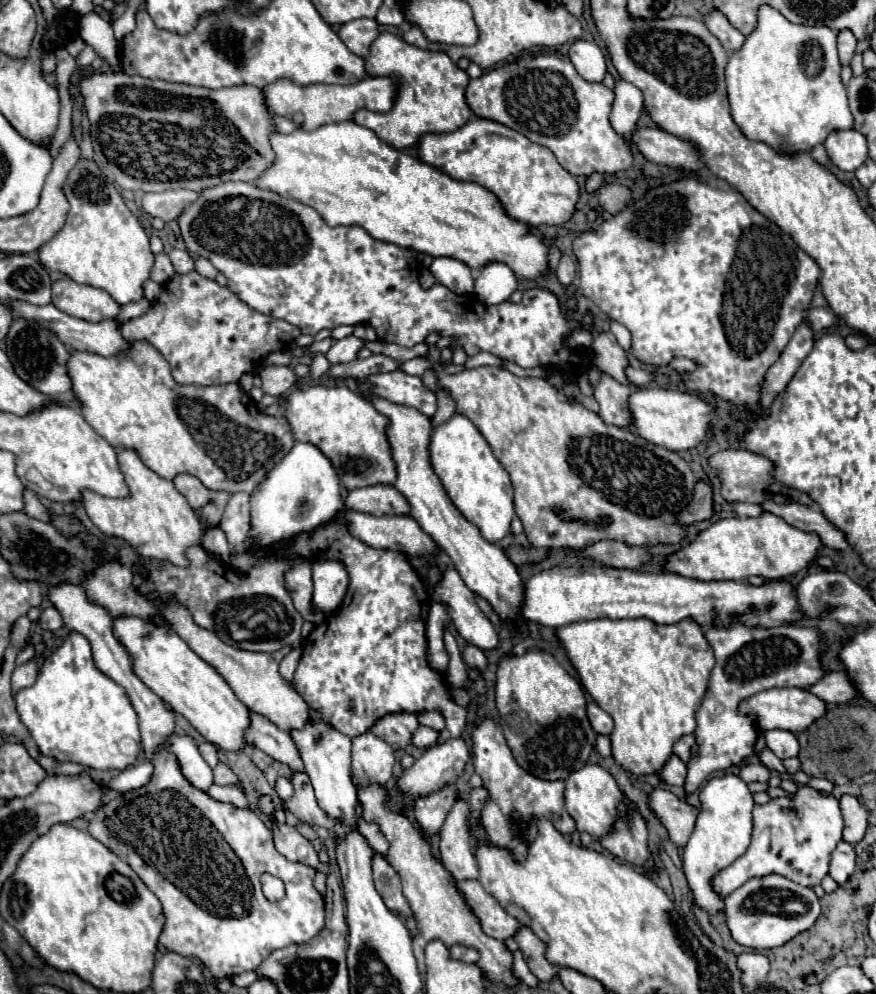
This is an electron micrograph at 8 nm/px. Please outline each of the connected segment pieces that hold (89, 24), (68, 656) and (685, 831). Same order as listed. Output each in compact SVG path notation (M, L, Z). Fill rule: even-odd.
M90 12L78 20L78 34L82 40L94 48L94 52L108 64L108 66L118 66L118 52L120 44L114 38L112 26L96 12Z
M70 632L62 646L56 648L52 656L44 660L36 682L16 694L16 708L20 720L30 730L40 752L46 756L54 756L58 762L78 762L86 768L96 770L124 770L132 766L138 754L142 752L138 718L132 704L128 702L128 696L124 694L124 688L100 670L96 670L90 652L90 642L82 634Z
M654 790L650 794L650 808L666 826L670 840L676 846L686 846L700 808L694 808L684 798L678 798L668 790Z

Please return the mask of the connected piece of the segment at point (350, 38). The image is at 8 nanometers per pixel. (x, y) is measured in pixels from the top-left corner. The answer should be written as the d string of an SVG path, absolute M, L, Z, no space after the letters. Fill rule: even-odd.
M368 18L352 20L352 22L342 24L338 36L342 38L342 42L346 44L346 48L350 52L366 58L372 42L378 36L378 24L376 24L376 20L368 20Z

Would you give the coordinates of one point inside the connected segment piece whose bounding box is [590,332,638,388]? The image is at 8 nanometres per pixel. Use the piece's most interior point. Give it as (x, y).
(608, 356)

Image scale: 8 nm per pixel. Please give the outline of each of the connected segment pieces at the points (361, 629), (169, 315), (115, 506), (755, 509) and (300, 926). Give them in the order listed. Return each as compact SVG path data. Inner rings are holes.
M344 514L336 516L324 526L312 530L312 534L300 534L300 538L292 538L292 542L284 542L284 546L272 546L272 552L282 554L290 560L306 558L310 562L338 560L346 566L350 584L348 592L332 616L328 616L322 624L314 626L310 636L302 644L302 658L294 672L294 688L306 700L306 704L316 710L324 722L328 722L338 732L354 738L370 730L370 726L394 712L438 712L444 716L444 730L438 734L438 744L462 736L466 728L466 708L456 704L450 694L450 684L444 674L434 670L426 656L426 618L430 610L430 590L424 588L422 576L410 566L408 558L402 552L392 550L374 550L368 544L352 538L348 530L344 530Z
M196 270L182 276L176 274L162 286L162 294L150 312L124 322L120 330L128 342L150 342L170 364L174 380L184 386L238 382L240 376L252 372L268 352L288 348L300 334L296 326L252 310L228 288L200 276Z
M118 450L118 462L126 484L130 486L130 498L104 498L96 492L84 492L82 504L88 518L106 536L124 538L124 542L128 542L128 546L144 558L170 562L174 566L188 566L186 550L190 546L200 546L204 538L204 526L196 512L174 488L174 482L156 476L132 450Z
M740 502L740 504L734 504L732 508L734 508L734 512L736 512L738 516L750 516L750 518L754 516L754 518L756 518L756 516L762 514L762 506L758 506L758 504L742 504L742 502Z
M168 750L156 754L152 766L152 782L140 790L124 792L100 806L88 824L88 832L120 860L128 862L142 882L160 898L166 916L160 944L168 952L202 960L216 978L230 978L240 972L256 970L272 950L302 944L316 936L324 926L324 898L312 884L316 870L286 860L274 848L272 830L254 810L222 804L194 788L184 774L180 774L180 764ZM264 872L274 874L284 882L286 896L280 902L268 902L264 898L260 888L260 874Z

